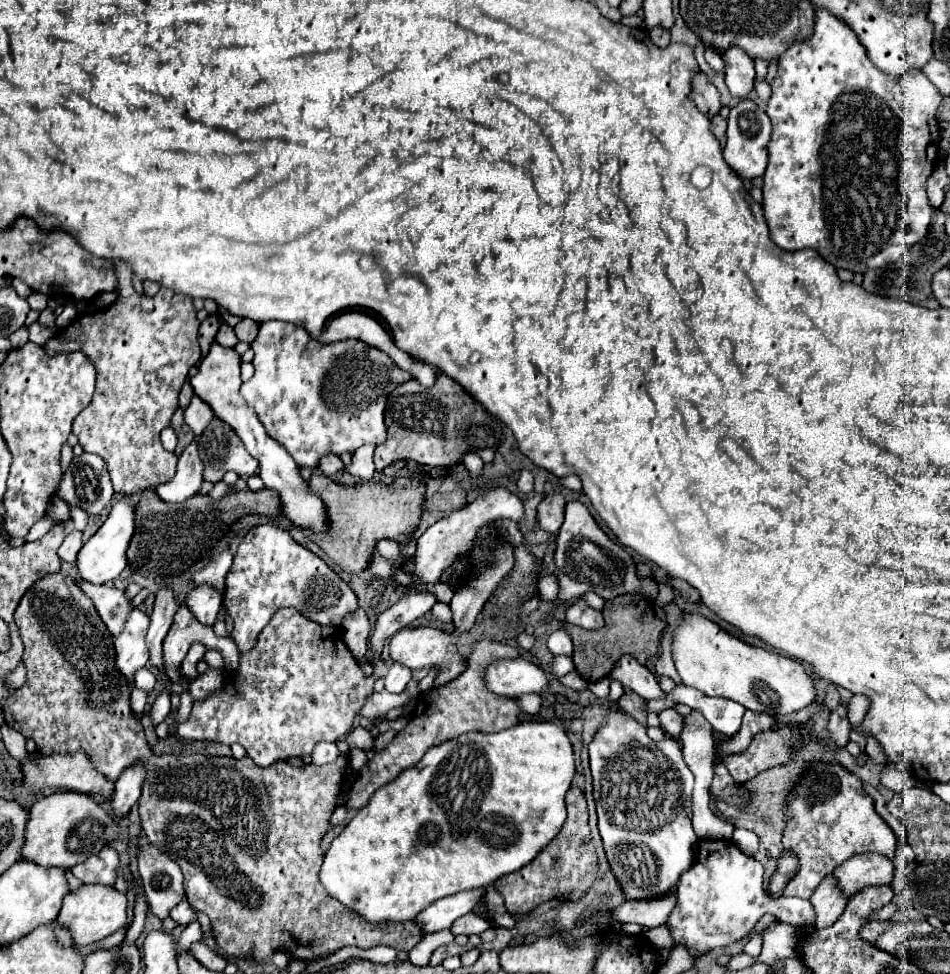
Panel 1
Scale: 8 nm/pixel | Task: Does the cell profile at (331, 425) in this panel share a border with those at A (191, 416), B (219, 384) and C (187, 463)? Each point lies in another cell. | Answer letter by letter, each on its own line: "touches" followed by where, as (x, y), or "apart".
A: apart
B: touches (264, 427)
C: apart

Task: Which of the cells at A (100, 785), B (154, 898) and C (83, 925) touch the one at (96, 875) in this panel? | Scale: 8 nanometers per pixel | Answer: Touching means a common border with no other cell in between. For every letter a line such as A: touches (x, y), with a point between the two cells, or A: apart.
A: apart
B: apart
C: touches (98, 884)

